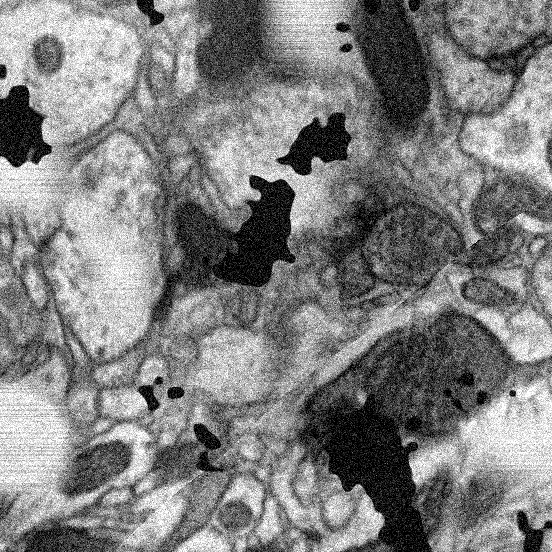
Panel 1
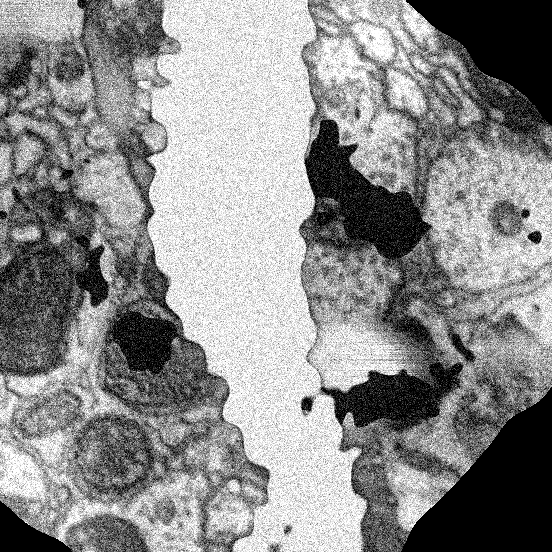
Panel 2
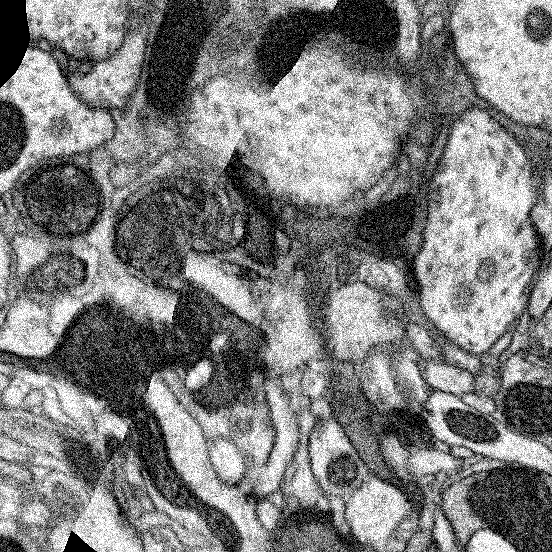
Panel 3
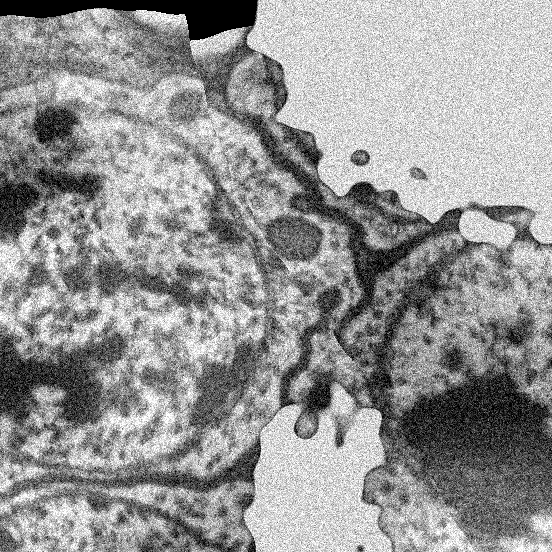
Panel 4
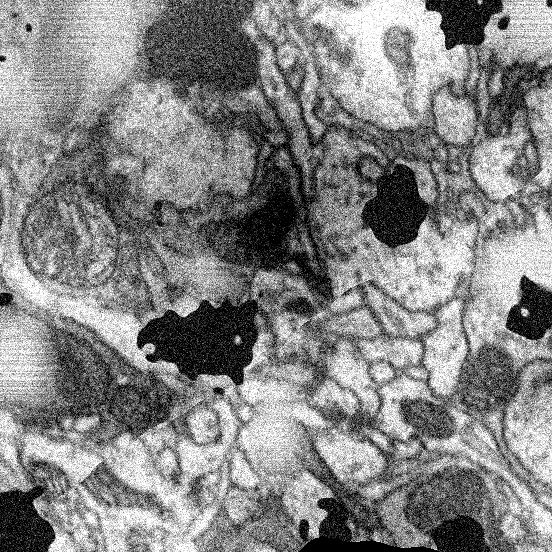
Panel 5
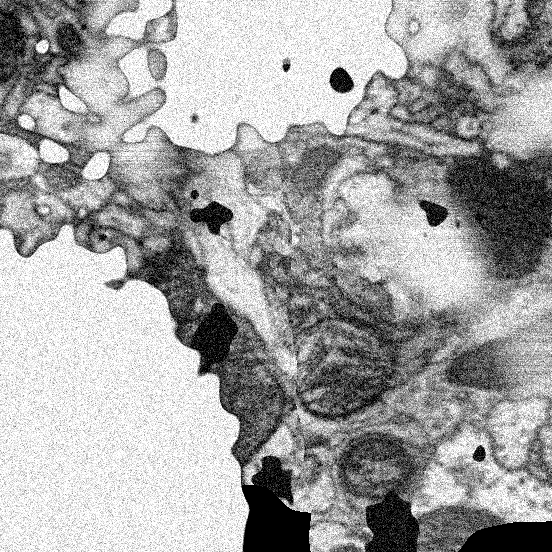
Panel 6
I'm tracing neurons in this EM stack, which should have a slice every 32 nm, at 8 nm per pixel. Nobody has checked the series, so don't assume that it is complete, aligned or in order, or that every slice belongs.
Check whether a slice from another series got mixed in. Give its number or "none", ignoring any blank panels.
4

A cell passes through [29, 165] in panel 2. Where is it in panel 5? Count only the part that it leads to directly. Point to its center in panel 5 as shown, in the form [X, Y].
[204, 424]

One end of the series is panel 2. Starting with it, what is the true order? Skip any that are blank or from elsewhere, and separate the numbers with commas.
2, 3, 1, 5, 6

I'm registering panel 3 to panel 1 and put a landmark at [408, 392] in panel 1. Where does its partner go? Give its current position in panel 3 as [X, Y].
[178, 337]

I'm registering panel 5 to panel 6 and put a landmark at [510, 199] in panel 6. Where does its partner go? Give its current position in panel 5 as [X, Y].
[218, 40]

